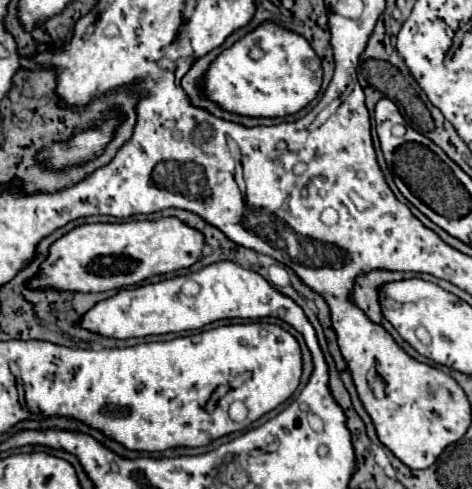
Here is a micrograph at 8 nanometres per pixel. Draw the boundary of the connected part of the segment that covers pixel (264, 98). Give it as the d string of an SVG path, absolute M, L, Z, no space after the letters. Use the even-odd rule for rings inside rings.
M265 22L261 24L255 32L247 34L239 42L235 42L231 48L227 48L209 68L207 72L207 82L205 82L205 94L217 102L223 110L243 114L243 116L287 116L295 114L301 108L305 108L321 90L321 62L317 54L311 50L311 44L305 38L299 38L299 34L291 34L289 30L283 30L275 22ZM251 48L259 48L263 56L259 60L253 60L249 56Z

